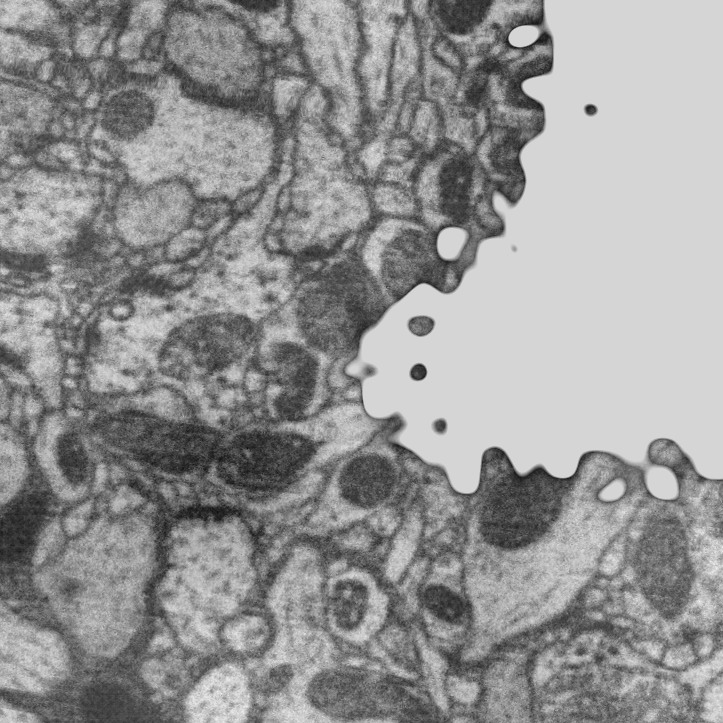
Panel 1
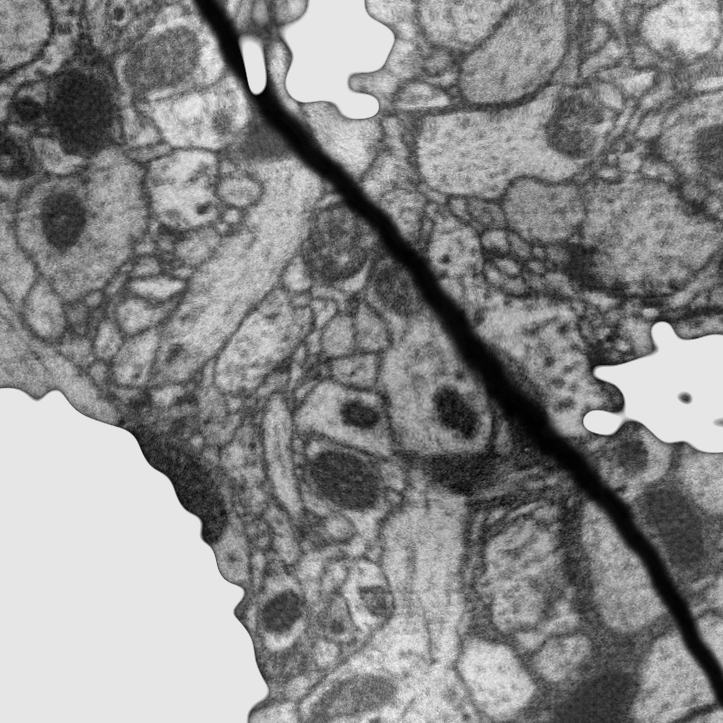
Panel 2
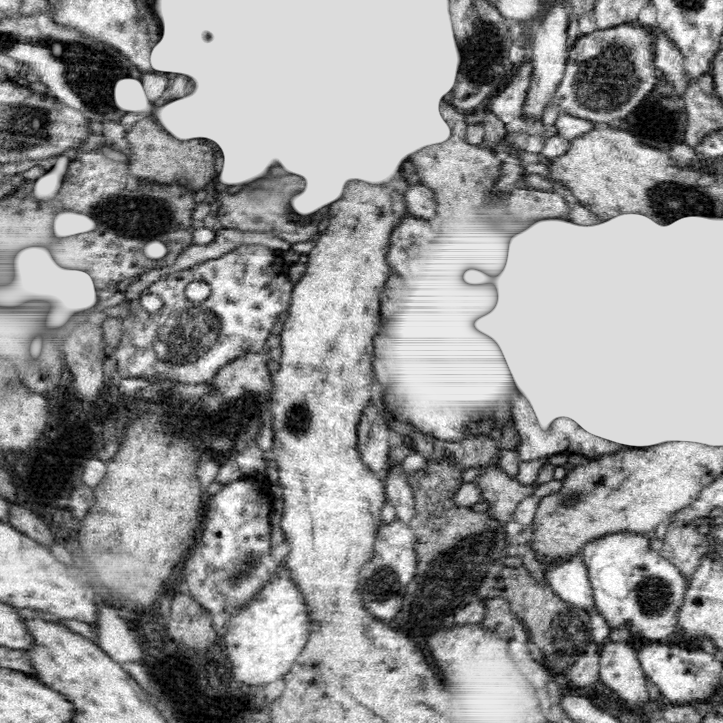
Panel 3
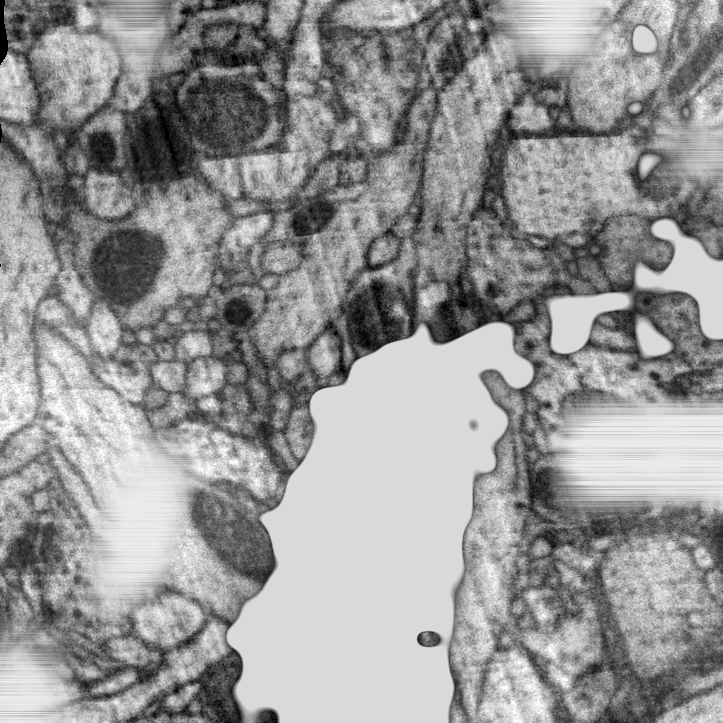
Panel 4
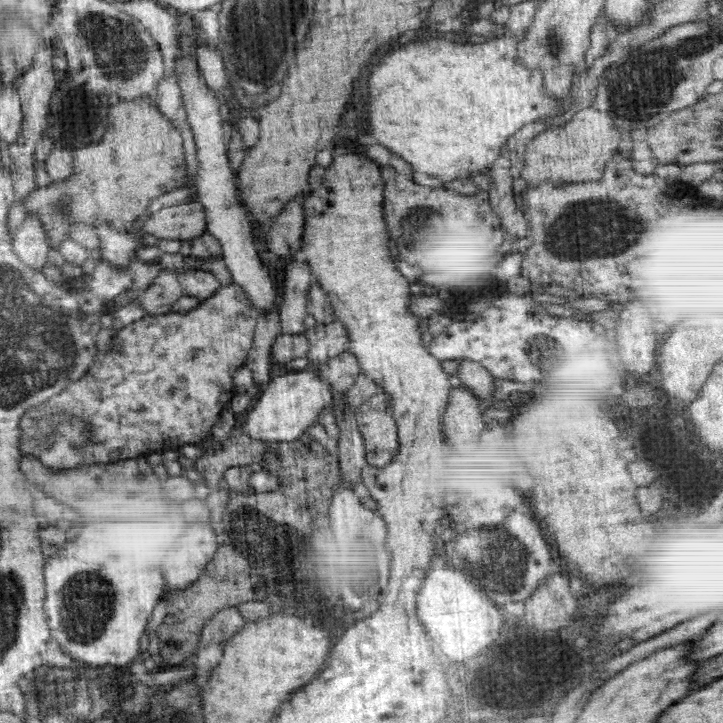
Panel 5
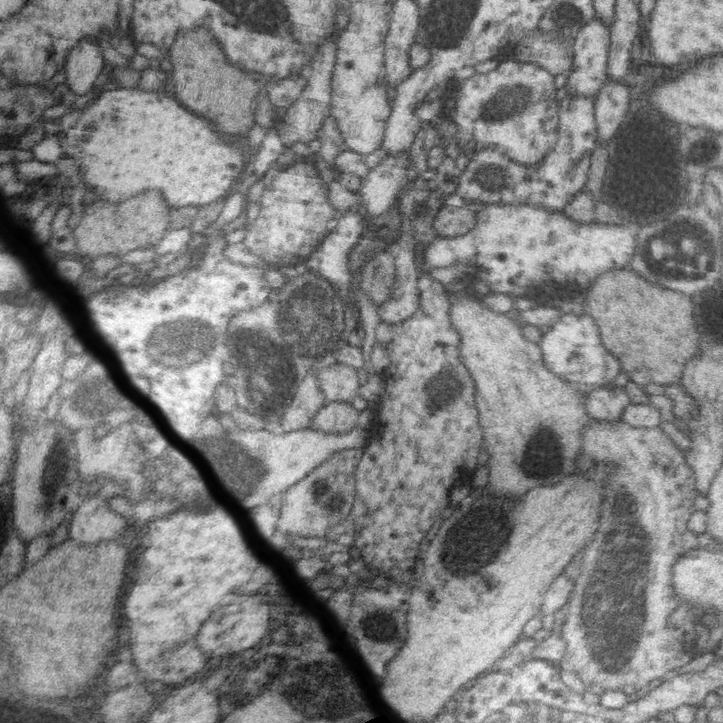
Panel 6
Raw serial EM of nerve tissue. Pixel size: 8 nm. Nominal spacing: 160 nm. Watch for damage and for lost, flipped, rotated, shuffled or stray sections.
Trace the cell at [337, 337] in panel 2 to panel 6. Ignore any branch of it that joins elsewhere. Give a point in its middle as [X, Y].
[338, 383]

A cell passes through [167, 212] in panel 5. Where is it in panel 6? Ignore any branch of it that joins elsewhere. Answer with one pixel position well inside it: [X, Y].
[452, 222]

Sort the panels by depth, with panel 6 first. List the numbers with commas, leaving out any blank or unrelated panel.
6, 1, 2, 4, 3, 5

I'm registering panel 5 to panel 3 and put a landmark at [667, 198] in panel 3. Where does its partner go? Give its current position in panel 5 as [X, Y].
[71, 208]

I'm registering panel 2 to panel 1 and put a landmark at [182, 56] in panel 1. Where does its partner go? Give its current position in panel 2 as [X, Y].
[538, 80]

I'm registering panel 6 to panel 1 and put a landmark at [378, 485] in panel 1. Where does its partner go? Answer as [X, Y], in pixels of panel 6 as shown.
[340, 513]

